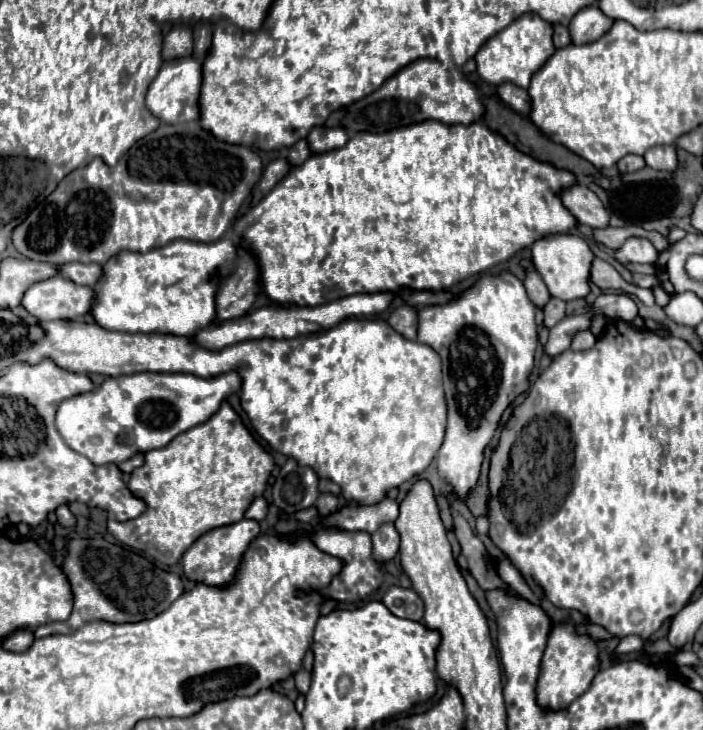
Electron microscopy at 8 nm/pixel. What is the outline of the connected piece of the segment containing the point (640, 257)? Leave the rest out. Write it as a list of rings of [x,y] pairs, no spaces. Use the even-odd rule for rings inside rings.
[[[630,237],[622,249],[616,251],[616,259],[620,263],[656,263],[658,251],[652,241],[646,237]]]

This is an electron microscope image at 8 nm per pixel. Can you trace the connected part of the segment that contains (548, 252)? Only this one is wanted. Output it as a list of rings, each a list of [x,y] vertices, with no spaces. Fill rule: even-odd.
[[[556,233],[556,235],[546,235],[532,245],[532,261],[536,271],[542,275],[548,291],[552,297],[570,301],[570,299],[580,299],[590,293],[590,265],[592,265],[594,253],[590,251],[588,243],[570,233]]]

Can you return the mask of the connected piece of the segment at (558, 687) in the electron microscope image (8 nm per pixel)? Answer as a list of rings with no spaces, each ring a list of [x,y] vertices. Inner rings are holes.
[[[556,625],[548,637],[540,675],[536,681],[536,703],[548,711],[562,711],[580,695],[590,689],[590,683],[598,671],[598,645],[590,637],[574,633],[574,625]]]

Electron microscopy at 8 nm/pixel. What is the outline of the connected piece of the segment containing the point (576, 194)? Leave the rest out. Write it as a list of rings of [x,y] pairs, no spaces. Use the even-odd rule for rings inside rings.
[[[574,183],[568,189],[560,191],[560,199],[564,207],[580,221],[590,227],[608,227],[608,211],[600,203],[600,199],[584,185]]]

